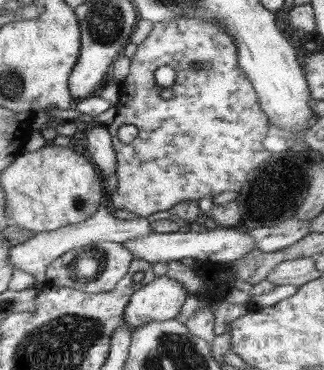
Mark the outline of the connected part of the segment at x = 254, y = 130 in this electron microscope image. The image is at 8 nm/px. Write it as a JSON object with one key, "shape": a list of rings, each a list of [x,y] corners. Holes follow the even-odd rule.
{"shape":[[[177,17],[177,20],[170,20],[169,22],[160,22],[153,25],[152,33],[138,46],[136,53],[130,57],[131,65],[129,73],[123,81],[117,83],[120,90],[120,102],[115,106],[117,114],[111,124],[105,125],[111,132],[112,145],[116,153],[117,167],[115,175],[117,176],[117,189],[108,193],[110,199],[110,206],[112,209],[125,209],[131,211],[137,216],[147,217],[158,211],[169,211],[177,203],[187,200],[197,200],[211,195],[211,193],[223,193],[223,191],[239,191],[241,185],[245,183],[243,179],[243,169],[245,173],[251,173],[251,169],[259,167],[263,161],[267,161],[271,157],[271,153],[263,147],[263,139],[267,137],[269,132],[269,119],[264,116],[260,109],[256,91],[251,86],[249,78],[243,73],[237,59],[237,49],[231,40],[231,37],[225,33],[224,28],[219,26],[213,20],[201,20],[201,17]],[[169,65],[175,70],[176,78],[173,85],[170,87],[173,91],[171,99],[163,99],[160,95],[161,89],[155,80],[155,70],[158,67],[165,67]],[[121,125],[135,125],[138,128],[137,137],[131,143],[123,143],[117,138],[117,130]]]}

